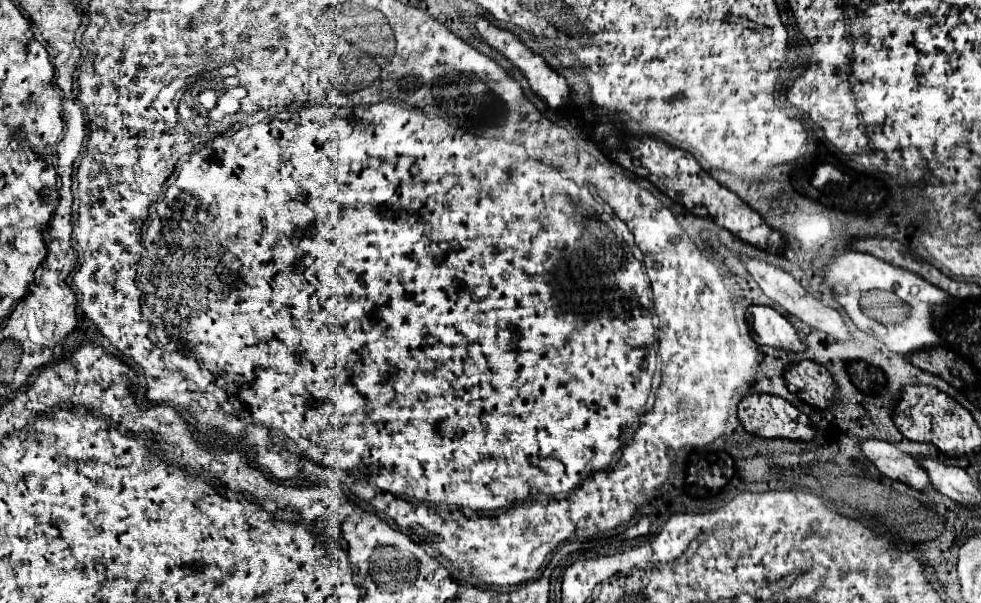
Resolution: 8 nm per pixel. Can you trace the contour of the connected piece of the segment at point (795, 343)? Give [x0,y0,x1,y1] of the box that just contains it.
[749,305,807,353]

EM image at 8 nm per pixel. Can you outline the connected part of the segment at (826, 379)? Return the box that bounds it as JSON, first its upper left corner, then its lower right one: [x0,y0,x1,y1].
[785,361,837,409]

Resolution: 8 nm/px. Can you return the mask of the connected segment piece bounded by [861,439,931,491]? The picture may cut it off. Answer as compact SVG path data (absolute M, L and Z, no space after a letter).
M867 439L867 441L861 441L861 447L863 447L863 453L875 463L875 467L885 477L901 481L919 491L931 487L927 471L919 465L919 461L913 455L897 449L893 443Z

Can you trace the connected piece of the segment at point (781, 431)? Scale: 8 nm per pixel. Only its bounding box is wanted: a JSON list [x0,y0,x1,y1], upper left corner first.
[739,395,815,441]

